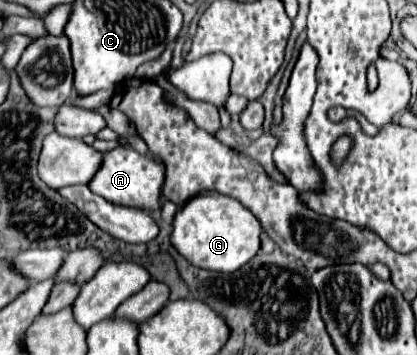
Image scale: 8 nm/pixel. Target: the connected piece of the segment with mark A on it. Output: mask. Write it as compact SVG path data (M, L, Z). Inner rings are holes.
M116 147L116 149L106 153L102 169L90 181L90 189L94 189L96 195L104 197L110 203L154 213L154 211L160 211L160 205L162 205L160 203L160 195L162 195L164 175L166 175L164 161L156 161L152 157L140 155L134 149Z

